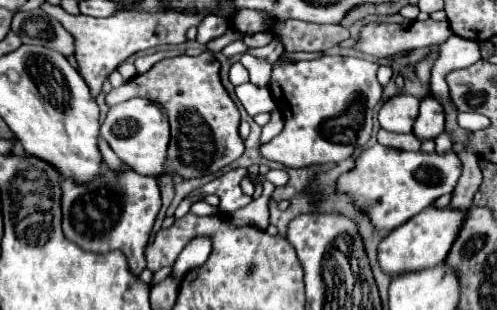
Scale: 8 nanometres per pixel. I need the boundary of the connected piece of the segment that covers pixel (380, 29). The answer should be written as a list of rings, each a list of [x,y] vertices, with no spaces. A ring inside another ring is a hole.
[[[426,20],[426,22],[406,22],[404,26],[398,24],[370,24],[362,28],[362,38],[356,44],[356,50],[364,52],[364,54],[372,54],[376,58],[388,58],[396,52],[402,50],[414,50],[414,48],[432,48],[432,46],[440,46],[450,38],[452,30],[448,26],[448,22],[434,22],[434,20]]]

